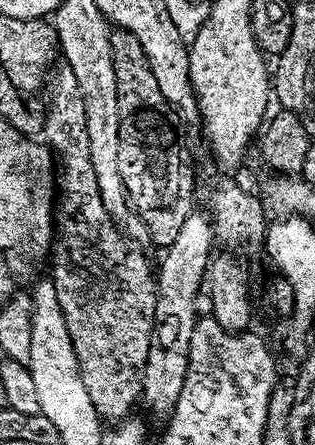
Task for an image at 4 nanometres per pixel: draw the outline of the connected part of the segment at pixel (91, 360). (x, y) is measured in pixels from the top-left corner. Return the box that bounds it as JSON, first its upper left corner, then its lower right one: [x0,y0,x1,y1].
[42,67,156,423]

